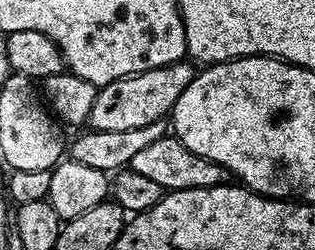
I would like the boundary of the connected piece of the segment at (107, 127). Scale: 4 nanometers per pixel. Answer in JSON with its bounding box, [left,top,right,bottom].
[87,61,196,133]

